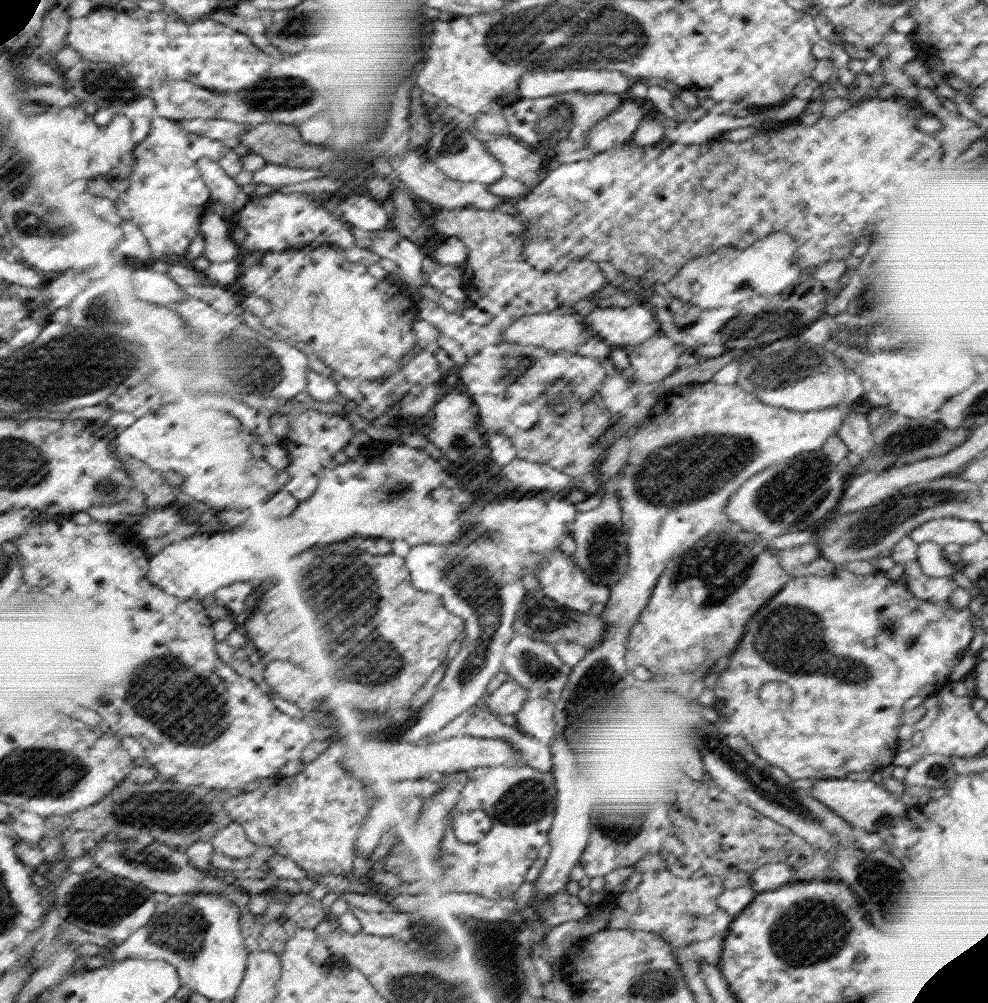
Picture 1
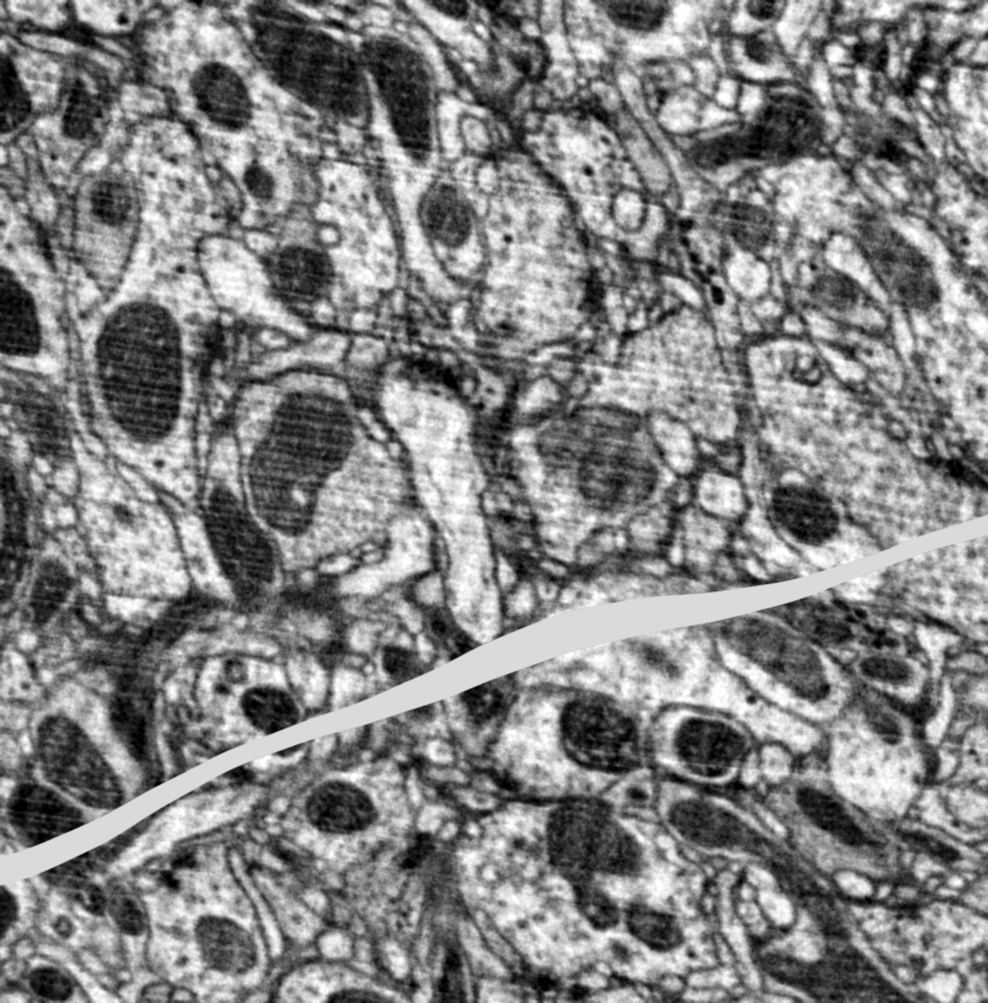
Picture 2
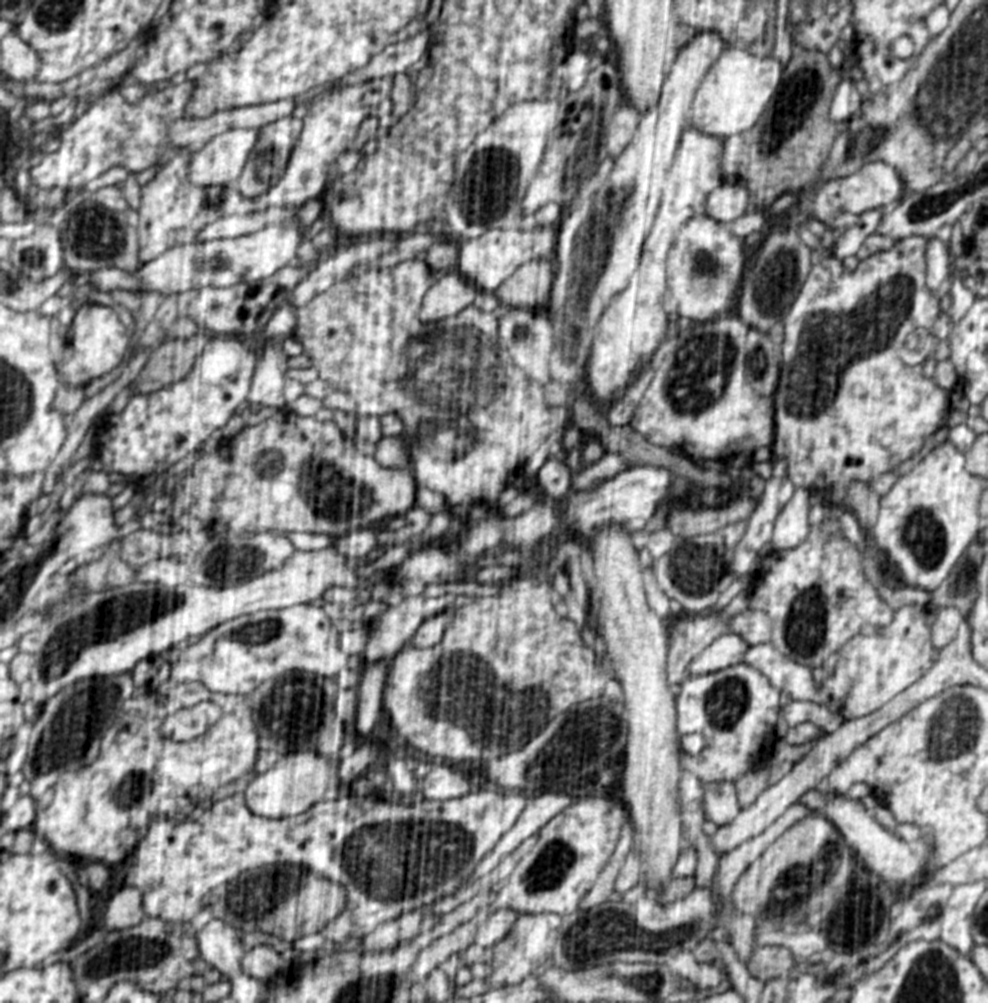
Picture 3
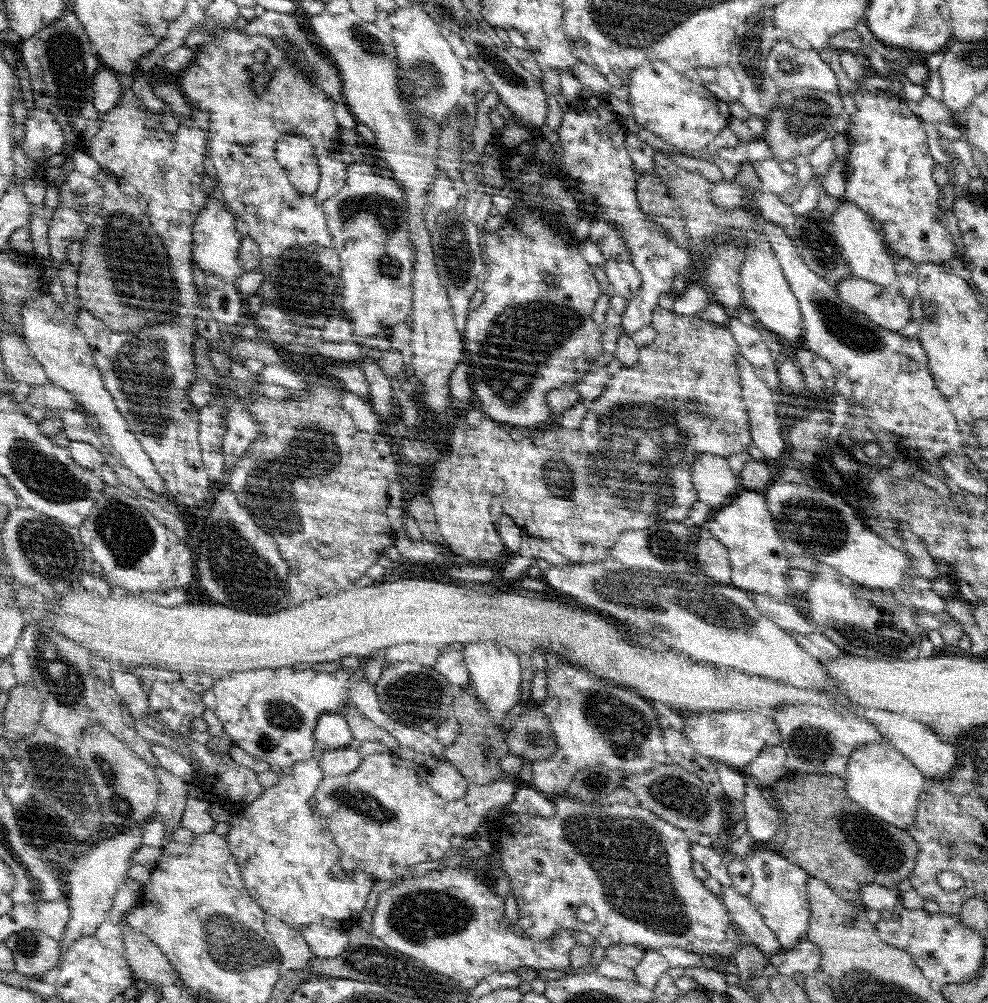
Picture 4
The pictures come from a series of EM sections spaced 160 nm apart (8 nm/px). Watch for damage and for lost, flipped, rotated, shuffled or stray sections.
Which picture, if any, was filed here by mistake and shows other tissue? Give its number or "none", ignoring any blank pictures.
none

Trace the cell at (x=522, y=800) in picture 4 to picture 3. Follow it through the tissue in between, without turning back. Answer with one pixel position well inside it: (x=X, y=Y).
(x=778, y=488)

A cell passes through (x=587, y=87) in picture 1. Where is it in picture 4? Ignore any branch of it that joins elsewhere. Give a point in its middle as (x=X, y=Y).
(x=867, y=258)

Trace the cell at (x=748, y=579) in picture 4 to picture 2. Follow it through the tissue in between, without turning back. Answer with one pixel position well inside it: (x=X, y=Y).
(x=722, y=494)

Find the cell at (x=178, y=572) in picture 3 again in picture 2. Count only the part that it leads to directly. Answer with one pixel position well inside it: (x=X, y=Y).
(x=450, y=110)

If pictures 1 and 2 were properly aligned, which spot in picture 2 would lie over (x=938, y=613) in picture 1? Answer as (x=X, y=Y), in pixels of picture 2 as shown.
(x=693, y=936)

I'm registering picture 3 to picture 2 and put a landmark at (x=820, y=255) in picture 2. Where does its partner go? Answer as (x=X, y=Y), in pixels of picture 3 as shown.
(x=233, y=193)

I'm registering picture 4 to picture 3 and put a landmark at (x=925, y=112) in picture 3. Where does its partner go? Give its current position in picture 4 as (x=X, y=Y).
(x=844, y=965)

